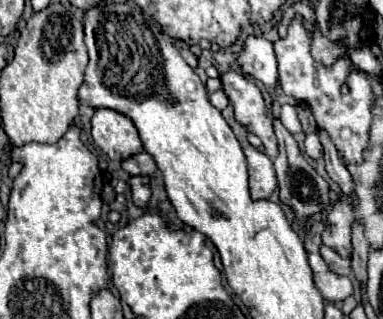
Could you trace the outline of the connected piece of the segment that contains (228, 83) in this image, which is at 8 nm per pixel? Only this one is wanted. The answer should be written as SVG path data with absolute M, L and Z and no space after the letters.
M233 70L221 74L221 82L223 82L223 90L227 98L233 102L237 122L241 122L249 132L257 134L265 146L265 154L271 160L275 160L277 140L273 134L271 116L265 108L259 88L251 80L247 80L243 74Z

